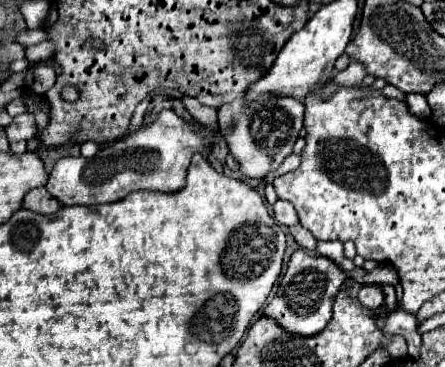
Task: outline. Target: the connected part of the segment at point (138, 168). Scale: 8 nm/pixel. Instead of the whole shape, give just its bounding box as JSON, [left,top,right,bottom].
[46,109,222,207]

